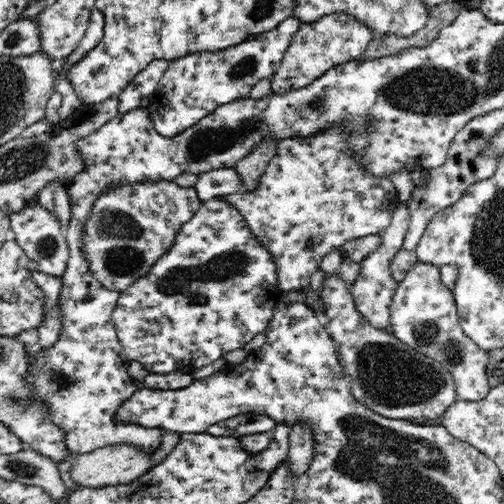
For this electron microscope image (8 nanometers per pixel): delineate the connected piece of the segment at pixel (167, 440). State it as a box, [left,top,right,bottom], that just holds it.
[70,431,180,488]

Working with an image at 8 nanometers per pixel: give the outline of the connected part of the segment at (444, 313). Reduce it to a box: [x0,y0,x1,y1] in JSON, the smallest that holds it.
[387,260,491,402]

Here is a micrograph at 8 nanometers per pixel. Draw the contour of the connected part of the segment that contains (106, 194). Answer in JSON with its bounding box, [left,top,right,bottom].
[83,181,202,292]

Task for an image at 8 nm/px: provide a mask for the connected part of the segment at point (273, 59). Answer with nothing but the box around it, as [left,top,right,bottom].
[146,17,301,138]

